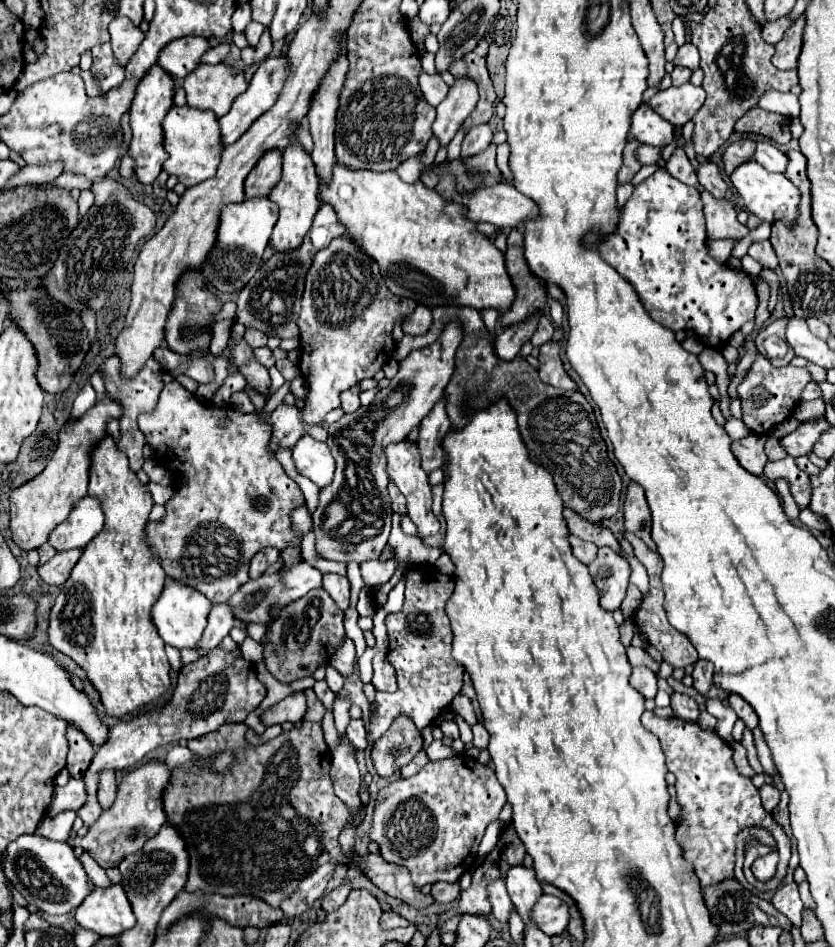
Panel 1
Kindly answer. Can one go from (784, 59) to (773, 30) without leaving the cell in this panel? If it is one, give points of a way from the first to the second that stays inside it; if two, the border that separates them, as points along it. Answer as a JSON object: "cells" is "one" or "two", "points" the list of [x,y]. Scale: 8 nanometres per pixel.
{"cells":"two","points":[[775,44],[779,43],[782,40],[784,33],[793,25],[793,20]]}

